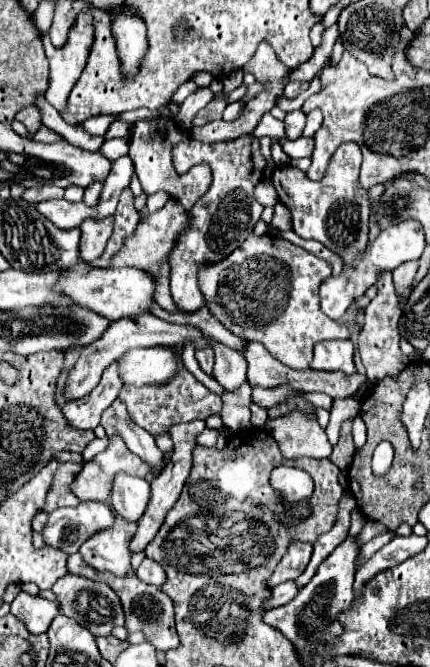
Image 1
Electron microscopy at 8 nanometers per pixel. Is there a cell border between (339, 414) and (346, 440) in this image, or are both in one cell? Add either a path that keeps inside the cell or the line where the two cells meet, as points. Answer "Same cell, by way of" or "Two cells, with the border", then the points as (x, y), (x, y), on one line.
Two cells, with the border (333, 447), (336, 447), (336, 444), (338, 444), (339, 439), (341, 438), (342, 424), (346, 420), (353, 419)

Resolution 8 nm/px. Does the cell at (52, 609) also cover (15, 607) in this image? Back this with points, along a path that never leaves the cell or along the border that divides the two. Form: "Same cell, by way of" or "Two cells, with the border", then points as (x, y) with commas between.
Same cell, by way of (25, 601)

